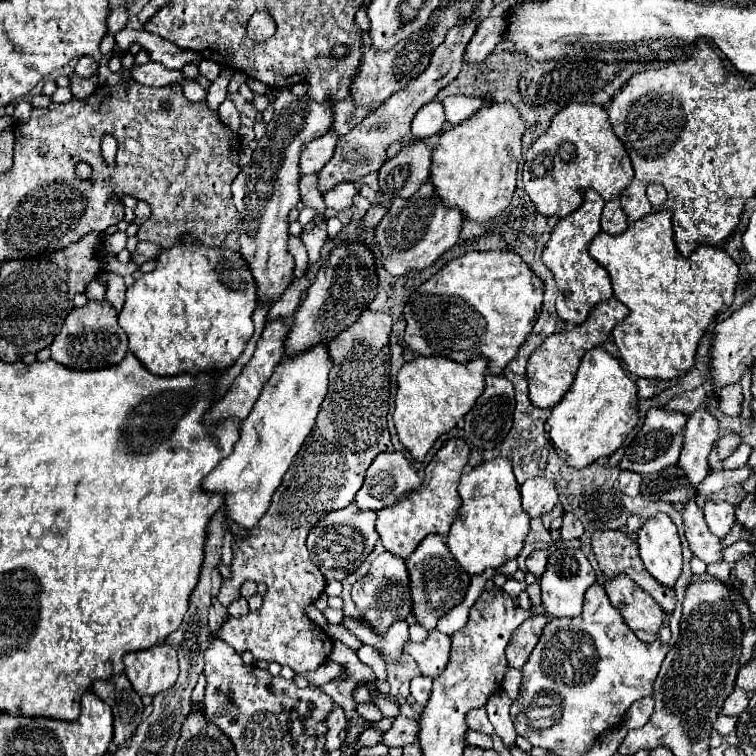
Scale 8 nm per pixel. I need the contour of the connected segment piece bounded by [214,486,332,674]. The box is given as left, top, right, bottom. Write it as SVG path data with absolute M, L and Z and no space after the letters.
M284 486L284 490L276 490L270 510L266 510L254 528L248 530L236 522L230 524L230 532L236 536L232 544L232 578L226 580L218 592L220 604L230 606L238 598L240 586L246 580L264 582L268 586L264 604L258 612L240 617L228 616L222 632L214 634L230 644L238 654L250 650L256 660L290 666L296 674L314 672L328 660L332 652L332 640L306 616L306 606L314 604L326 588L322 572L314 566L306 550L306 536L318 520L320 510L312 514L312 510L300 502L300 494L296 494L296 490L288 494L288 486Z

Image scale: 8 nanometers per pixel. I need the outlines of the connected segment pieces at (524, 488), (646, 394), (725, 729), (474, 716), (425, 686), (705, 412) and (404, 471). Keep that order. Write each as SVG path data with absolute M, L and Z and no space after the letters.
M530 478L520 486L522 508L530 518L540 518L548 514L558 504L558 490L552 480Z
M638 378L636 380L636 386L638 386L638 396L640 398L652 398L654 396L654 380L648 380L648 378Z
M720 714L720 718L716 718L716 726L714 726L714 730L716 730L718 734L726 736L726 734L730 734L730 732L734 730L734 724L736 724L736 720L738 720L738 718L730 718L730 716L724 716L724 714Z
M474 708L474 710L470 710L466 722L468 722L468 726L472 730L480 730L480 732L486 732L486 734L494 734L494 728L488 722L488 716L486 716L486 708Z
M416 676L416 678L410 680L410 696L420 706L426 706L426 702L430 698L430 690L432 690L432 678L428 678L428 676Z
M704 404L688 416L684 450L678 460L692 486L698 486L708 474L708 454L716 438L718 438L718 418L708 410L708 404Z
M382 452L366 472L364 486L356 494L356 506L378 512L392 506L404 492L416 490L420 478L404 452Z

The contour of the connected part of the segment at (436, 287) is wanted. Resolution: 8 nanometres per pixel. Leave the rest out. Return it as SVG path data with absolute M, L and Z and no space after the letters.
M490 250L468 252L454 258L442 270L438 270L428 282L424 282L408 300L404 308L406 316L406 344L422 356L444 356L454 362L470 362L478 356L488 358L490 374L500 374L504 366L518 354L526 336L534 328L534 320L542 308L544 282L528 268L528 264L514 252Z

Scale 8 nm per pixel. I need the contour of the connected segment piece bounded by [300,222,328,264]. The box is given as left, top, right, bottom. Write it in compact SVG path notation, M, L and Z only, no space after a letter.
M318 222L312 230L304 230L300 234L306 250L308 250L308 262L314 264L320 258L320 248L324 246L328 234L326 234L326 222Z

